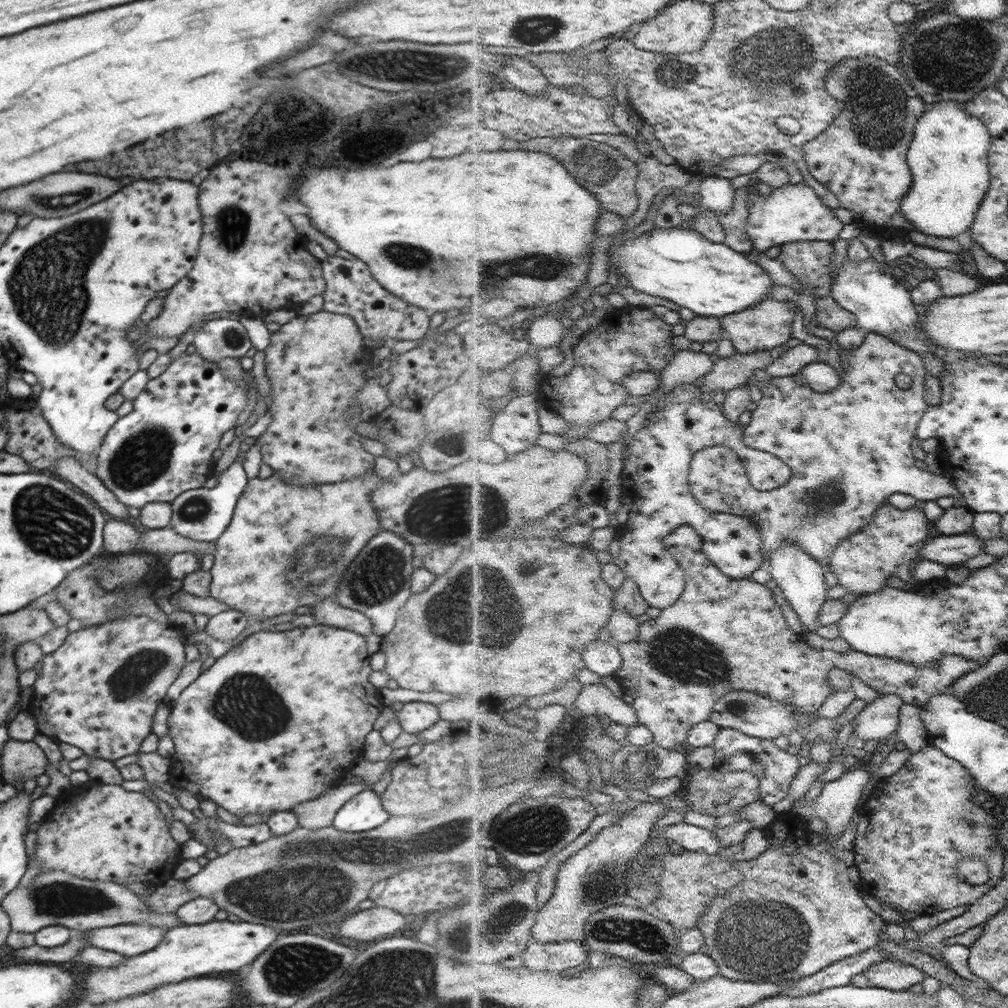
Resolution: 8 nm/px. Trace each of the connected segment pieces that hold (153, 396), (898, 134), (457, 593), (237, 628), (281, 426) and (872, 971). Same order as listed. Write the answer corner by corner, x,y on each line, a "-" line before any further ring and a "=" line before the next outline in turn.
198,353
173,359
160,376
150,379
134,400
133,410
120,417
106,433
92,464
95,475
126,506
142,508
146,503
171,503
180,493
204,486
212,474
212,453
224,432
235,428
238,415
246,410
248,389
240,380
224,377
218,363
204,360
=
872,55
849,58
837,64
830,71
827,84
829,91
846,103
846,108
825,133
808,142
804,150
812,174
838,195
841,206
854,213
854,219
864,231
868,228
881,242
902,241
907,237
904,231
914,229
911,220
903,214
903,198
914,188
909,152
914,142
915,124
925,112
924,101
920,94
916,96
913,81
902,72
901,65
=
558,538
485,539
476,546
467,546
462,556
453,562
446,573
437,575
435,581
424,592
412,593
398,611
394,628
383,637
381,642
381,651
386,655
385,671
396,680
400,688
406,688
406,690
428,692
428,680
430,680
430,690
446,692
458,710
488,710
496,713
502,700
506,698
509,700
512,696
534,698
534,696
550,694
554,690
564,688
566,682
576,680
578,674
587,668
584,658
586,649
600,638
600,630
608,628
610,619
617,610
617,590
614,590
614,587
605,579
604,565
600,562
597,551
588,545
579,546
=
228,609
209,617
203,628
210,636
221,641
233,641
244,629
252,625
251,619
239,610
=
320,311
316,314
308,314
308,316
297,316
291,319
284,325
280,325
279,330
271,334
271,341
268,348
265,350
265,374
268,377
272,389
272,403
268,408
268,413
272,415
272,422
266,428
266,432
256,438
256,443
261,446
261,455
263,462
270,465
274,472
278,473
287,483
295,485
307,485
308,483
338,483
348,479
355,479
365,475
368,471
374,471
375,456
368,453
362,446
360,441
361,436
354,428
362,419
366,419
369,414
364,413
362,417
354,418
348,415
348,410
354,406
359,406
353,403
353,397
357,392
364,388
364,384
368,381
366,378
373,378
378,372
379,365
372,363
372,355
374,345
365,346
363,344
363,336
360,334
356,323
352,317
342,314
=
892,958
871,966
864,974
869,979
868,986
896,991
910,990
914,984
921,983
926,975
921,968

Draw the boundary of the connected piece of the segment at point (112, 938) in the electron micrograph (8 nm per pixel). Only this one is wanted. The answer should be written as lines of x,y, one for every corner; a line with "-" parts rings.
119,924
118,926
85,930
83,934
87,936
91,946
133,957
144,955
145,952
152,950
161,942
167,930
165,926

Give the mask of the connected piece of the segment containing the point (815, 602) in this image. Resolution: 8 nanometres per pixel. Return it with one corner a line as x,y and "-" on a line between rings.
786,541
771,558
768,566
773,579
783,590
784,596
789,600
791,606
800,616
800,620
808,628
808,631
814,632
820,628
821,612
829,600
830,586
826,582
827,566
823,565
813,554
798,544
798,541

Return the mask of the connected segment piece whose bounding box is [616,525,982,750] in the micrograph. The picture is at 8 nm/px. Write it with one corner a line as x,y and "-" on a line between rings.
694,526
678,528
669,536
667,544
685,570
686,589
674,606
663,609
659,617
643,623
638,639
619,644
625,661
624,666
616,673
628,688
628,693
634,697
633,705
638,710
641,723
654,732
655,743
663,748
672,750
679,744
688,742
690,731
696,725
711,720
720,697
736,690
752,690
776,700
789,700
798,706
800,713
812,716
824,706
830,694
837,692
831,683
832,670
844,669
880,694
899,694
906,703
922,708
934,695
950,690
950,686
958,678
982,665
962,655
944,655
935,663
917,667
908,661
855,649
851,649
849,653
840,653
812,648
805,634
795,632
788,624
774,590
752,578
736,579
728,576
705,551
705,540

